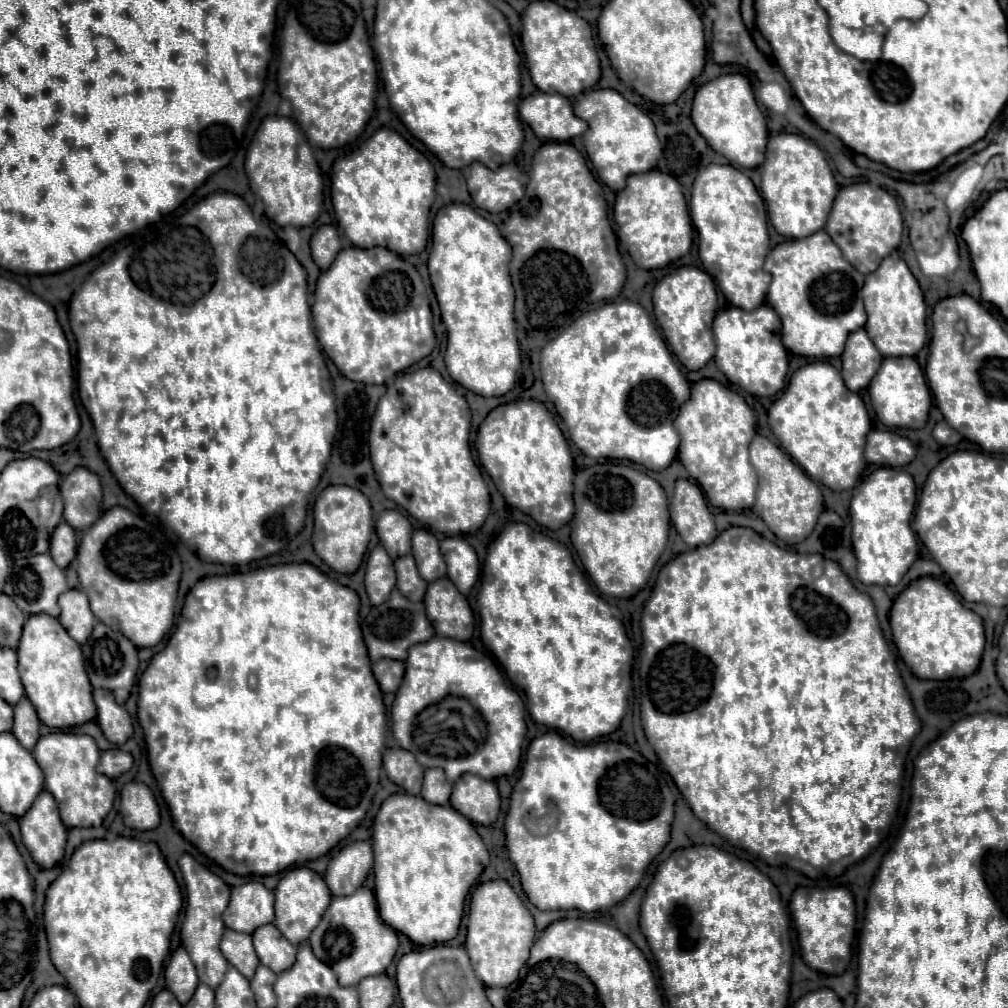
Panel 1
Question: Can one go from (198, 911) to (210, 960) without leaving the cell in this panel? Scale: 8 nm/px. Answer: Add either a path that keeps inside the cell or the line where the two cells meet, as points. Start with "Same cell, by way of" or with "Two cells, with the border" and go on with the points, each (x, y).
Same cell, by way of (196, 943), (211, 956)

